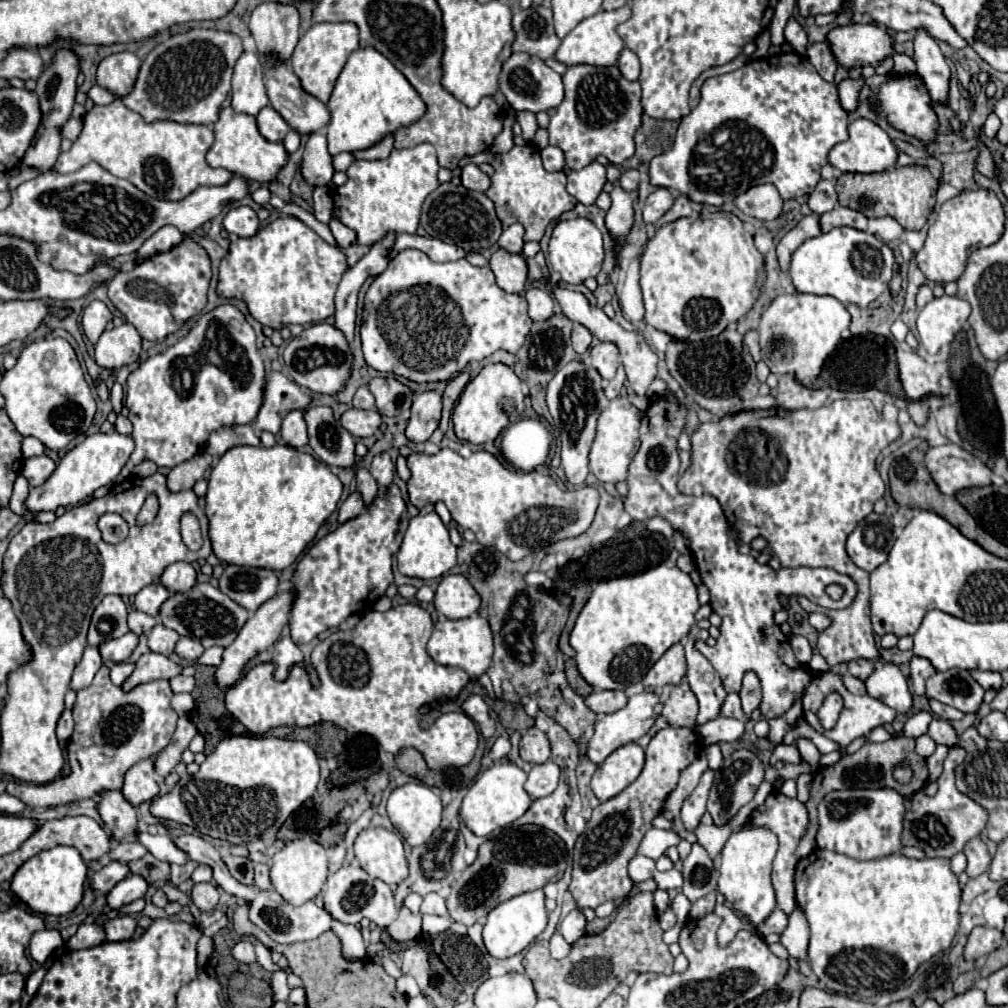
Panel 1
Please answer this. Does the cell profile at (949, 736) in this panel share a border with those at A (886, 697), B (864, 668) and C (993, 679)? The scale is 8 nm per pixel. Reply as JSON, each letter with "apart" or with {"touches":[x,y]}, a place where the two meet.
{"A":"apart","B":"apart","C":"apart"}

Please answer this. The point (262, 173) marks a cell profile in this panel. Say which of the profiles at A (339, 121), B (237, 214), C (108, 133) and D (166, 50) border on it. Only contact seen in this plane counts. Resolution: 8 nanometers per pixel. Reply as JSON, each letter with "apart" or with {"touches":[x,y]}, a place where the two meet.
{"A":"apart","B":"apart","C":{"touches":[216,167]},"D":{"touches":[219,113]}}

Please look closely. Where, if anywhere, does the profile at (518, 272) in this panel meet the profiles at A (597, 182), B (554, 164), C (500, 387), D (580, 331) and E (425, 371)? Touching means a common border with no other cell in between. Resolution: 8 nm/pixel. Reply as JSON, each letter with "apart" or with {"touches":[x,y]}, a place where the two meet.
{"A":"apart","B":"apart","C":"apart","D":"apart","E":{"touches":[498,284]}}

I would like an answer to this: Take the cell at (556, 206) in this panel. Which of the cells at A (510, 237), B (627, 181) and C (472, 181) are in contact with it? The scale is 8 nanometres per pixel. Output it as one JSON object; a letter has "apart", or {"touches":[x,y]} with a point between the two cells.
{"A":{"touches":[522,227]},"B":"apart","C":{"touches":[489,185]}}

